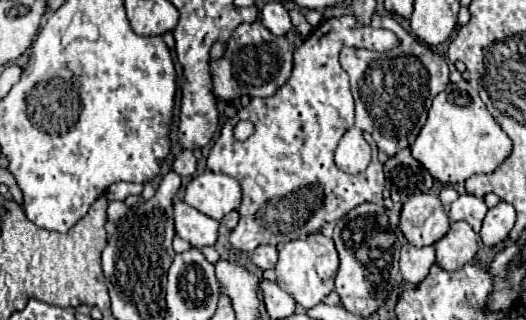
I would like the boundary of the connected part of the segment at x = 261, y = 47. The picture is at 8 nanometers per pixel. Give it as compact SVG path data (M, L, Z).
M258 20L254 24L240 24L228 44L222 60L212 62L214 94L220 100L232 100L236 96L272 96L292 72L292 52L294 52L294 34L274 36Z

